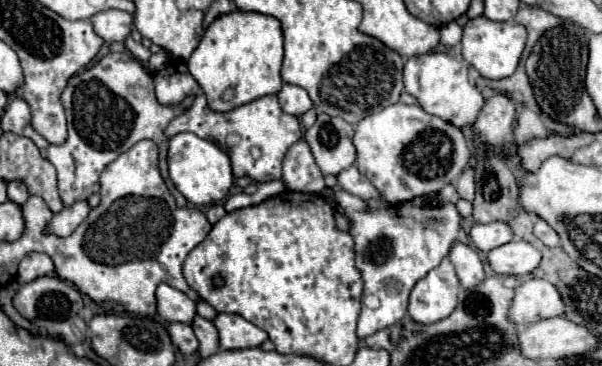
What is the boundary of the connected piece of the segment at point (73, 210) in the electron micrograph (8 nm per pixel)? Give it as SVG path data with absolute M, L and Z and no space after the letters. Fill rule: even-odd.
M77 201L71 207L65 207L57 215L53 215L47 231L55 233L59 237L69 237L77 229L77 225L81 225L81 221L85 221L85 217L89 213L91 213L89 203L87 201Z

